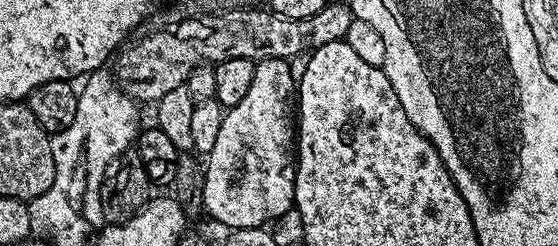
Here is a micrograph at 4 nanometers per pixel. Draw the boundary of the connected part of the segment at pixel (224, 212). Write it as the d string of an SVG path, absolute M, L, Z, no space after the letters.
M270 58L257 63L254 70L254 79L250 81L250 91L242 97L242 102L238 106L227 109L224 114L224 121L218 130L218 138L214 141L214 150L206 154L206 167L204 170L204 186L202 189L202 208L209 212L220 224L225 224L225 229L234 228L262 228L269 222L274 222L282 214L291 210L296 202L296 162L298 159L298 124L294 119L294 101L298 96L298 82L290 74L289 61Z

